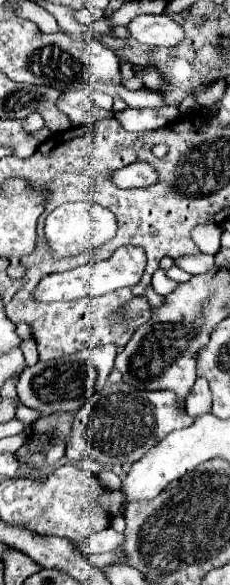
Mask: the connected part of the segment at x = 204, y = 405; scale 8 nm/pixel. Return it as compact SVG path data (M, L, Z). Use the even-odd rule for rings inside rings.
M197 379L189 397L187 397L187 413L189 415L201 415L211 411L211 389L205 379Z

